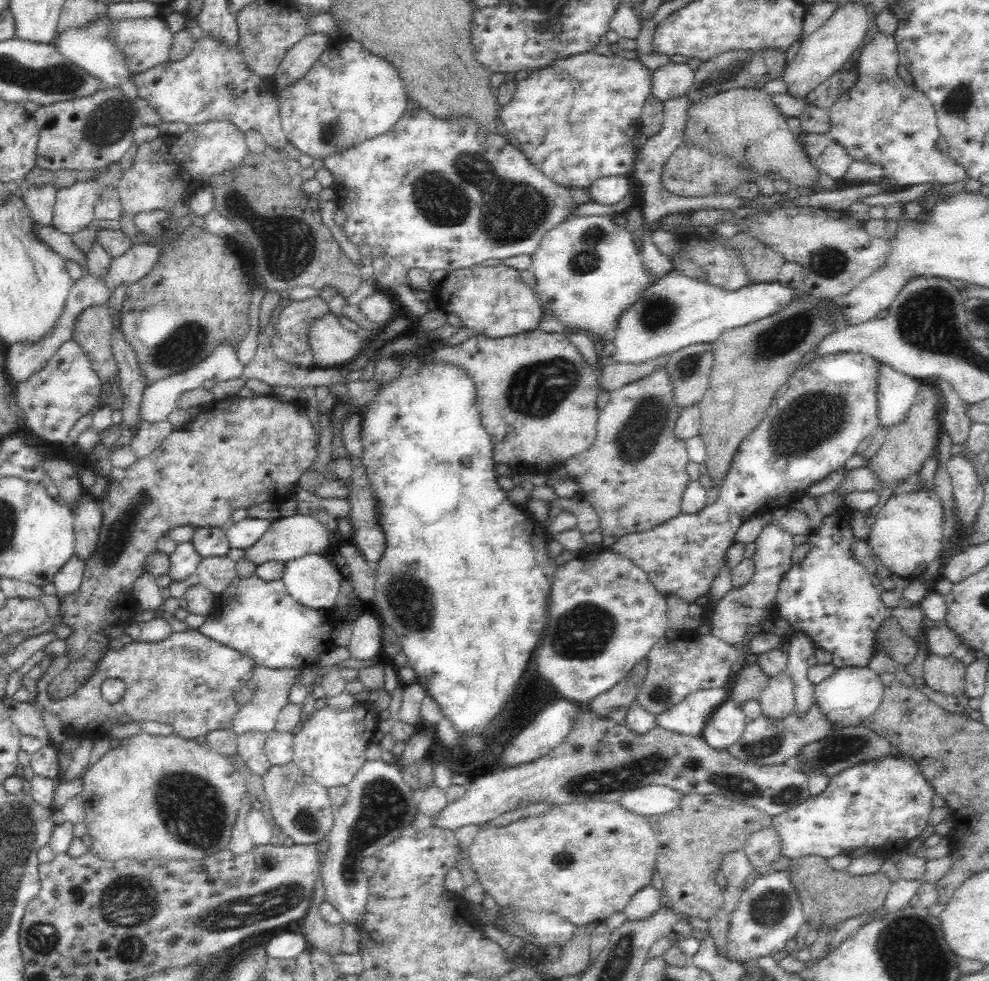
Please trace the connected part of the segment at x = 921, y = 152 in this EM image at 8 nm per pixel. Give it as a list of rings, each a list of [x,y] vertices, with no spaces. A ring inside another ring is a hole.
[[[860,78],[856,84],[842,94],[842,98],[830,110],[832,128],[828,138],[842,143],[854,161],[879,164],[884,169],[885,176],[894,180],[902,188],[916,184],[954,184],[966,178],[963,166],[956,164],[947,152],[938,151],[935,140],[939,137],[937,116],[931,102],[915,85],[912,87],[898,80],[898,84],[875,82],[869,78]]]

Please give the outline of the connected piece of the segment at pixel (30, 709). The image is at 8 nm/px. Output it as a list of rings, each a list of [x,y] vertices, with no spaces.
[[[3,698],[2,703],[21,736],[32,736],[40,740],[42,745],[51,744],[43,716],[37,710],[37,706],[30,702],[17,702],[14,698]]]

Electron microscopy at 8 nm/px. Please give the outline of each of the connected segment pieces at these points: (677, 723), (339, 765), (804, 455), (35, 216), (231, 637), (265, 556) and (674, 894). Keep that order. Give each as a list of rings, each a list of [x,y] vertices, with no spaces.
[[[728,687],[699,690],[682,702],[656,716],[656,727],[664,731],[690,737],[701,737],[706,722],[716,708],[728,700]]]
[[[356,701],[350,706],[349,710],[334,710],[334,708],[327,705],[312,712],[310,716],[304,718],[303,722],[293,732],[293,762],[302,772],[312,776],[318,784],[326,788],[350,784],[356,773],[367,762],[365,750],[376,732],[379,731],[377,726],[381,721],[379,713],[374,704],[368,701]]]
[[[848,352],[830,354],[814,359],[803,369],[799,367],[792,378],[776,392],[762,422],[738,445],[723,478],[724,482],[718,486],[718,498],[713,505],[702,508],[698,514],[680,513],[646,532],[621,536],[610,549],[630,557],[663,595],[674,593],[689,603],[703,601],[707,598],[720,565],[726,561],[727,549],[736,542],[736,529],[744,521],[750,516],[763,516],[779,507],[788,507],[798,494],[804,493],[811,485],[841,468],[846,460],[855,455],[862,440],[877,431],[880,364],[879,360],[870,356]]]
[[[51,184],[46,186],[30,186],[23,189],[22,199],[30,210],[30,218],[42,227],[53,226],[53,209],[57,188]]]
[[[252,574],[240,580],[236,576],[232,584],[218,594],[211,614],[198,630],[251,658],[256,665],[272,669],[301,669],[314,665],[322,652],[335,646],[332,631],[336,624],[329,610],[314,610],[298,604],[288,594],[281,579],[264,582]]]
[[[294,513],[293,515],[274,520],[260,540],[257,540],[254,544],[251,544],[243,550],[241,560],[251,562],[251,564],[255,564],[257,567],[260,566],[260,564],[266,564],[266,562],[285,563],[289,560],[294,560],[294,558],[306,556],[306,554],[324,555],[330,550],[330,546],[332,546],[332,542],[334,542],[334,540],[330,538],[332,532],[334,532],[334,530],[325,526],[316,518]]]
[[[692,793],[682,796],[682,802],[677,810],[668,814],[649,816],[648,821],[656,836],[655,868],[661,878],[662,896],[669,900],[669,904],[676,912],[706,921],[710,920],[710,916],[716,916],[716,912],[724,906],[724,893],[716,882],[716,874],[721,871],[724,856],[728,852],[742,849],[752,832],[773,825],[773,817],[764,811],[716,793],[709,795]]]

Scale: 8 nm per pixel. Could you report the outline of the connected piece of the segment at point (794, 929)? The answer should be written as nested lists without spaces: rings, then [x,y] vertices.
[[[774,871],[755,879],[742,894],[738,908],[731,916],[728,928],[728,960],[756,960],[757,956],[772,955],[797,936],[805,921],[804,905],[788,871]]]

